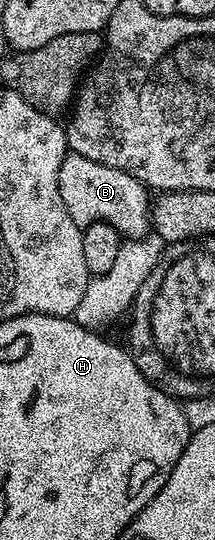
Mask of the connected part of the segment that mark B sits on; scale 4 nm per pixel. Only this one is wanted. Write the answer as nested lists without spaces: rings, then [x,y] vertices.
[[[70,151],[59,166],[59,194],[67,214],[82,226],[102,220],[120,232],[125,238],[140,238],[151,228],[151,192],[131,174],[91,162],[78,152]]]

